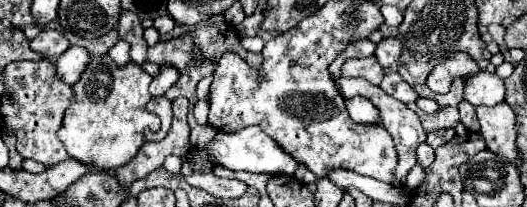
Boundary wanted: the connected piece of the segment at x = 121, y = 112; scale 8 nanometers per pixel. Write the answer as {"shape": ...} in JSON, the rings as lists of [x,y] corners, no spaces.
{"shape":[[[95,55],[83,77],[73,85],[75,103],[65,111],[59,129],[59,139],[69,157],[83,161],[83,165],[97,167],[99,171],[127,165],[143,145],[145,127],[153,131],[159,129],[159,117],[145,109],[151,99],[151,93],[147,91],[151,79],[153,77],[135,63],[117,67],[107,55]]]}

